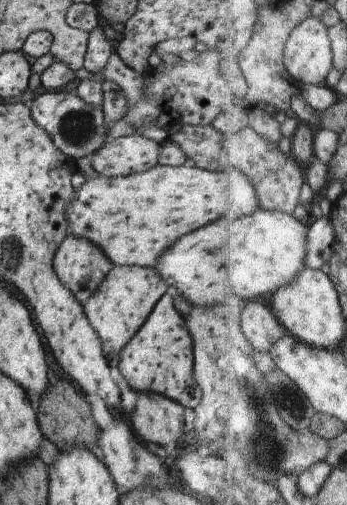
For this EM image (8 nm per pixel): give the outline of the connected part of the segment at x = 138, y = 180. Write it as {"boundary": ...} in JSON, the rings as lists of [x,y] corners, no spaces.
{"boundary":[[[158,165],[144,173],[94,177],[76,189],[68,205],[70,232],[86,237],[116,265],[152,265],[178,237],[224,217],[246,217],[262,209],[254,179],[242,171],[212,173],[196,167]]]}

